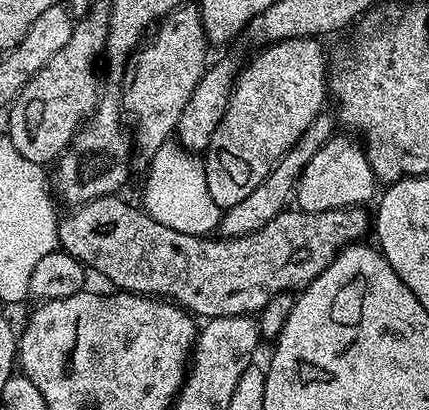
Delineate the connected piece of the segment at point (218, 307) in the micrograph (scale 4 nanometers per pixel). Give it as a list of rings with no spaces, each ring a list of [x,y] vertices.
[[[110,193],[84,205],[74,206],[68,212],[71,214],[59,222],[59,249],[83,262],[88,270],[96,269],[101,276],[108,277],[116,290],[140,293],[142,297],[170,299],[180,309],[186,309],[199,319],[257,315],[273,295],[306,289],[310,281],[317,279],[317,275],[333,263],[335,256],[346,245],[362,242],[373,225],[372,218],[366,213],[368,210],[363,207],[312,213],[291,207],[279,213],[277,219],[269,219],[261,231],[240,237],[220,236],[219,241],[214,241],[216,238],[211,235],[202,237],[184,233],[182,229],[165,227],[165,223],[157,223],[157,219],[153,219],[138,204],[130,205],[121,198]]]

